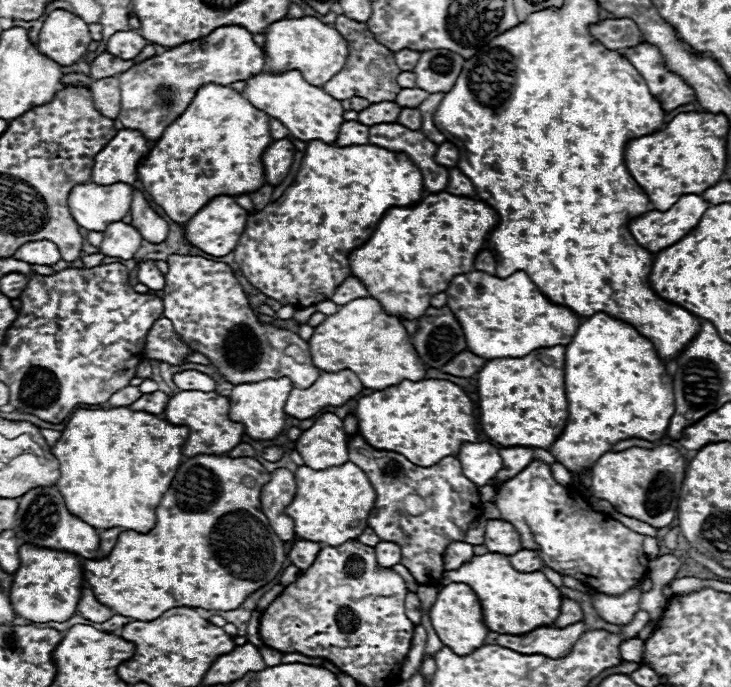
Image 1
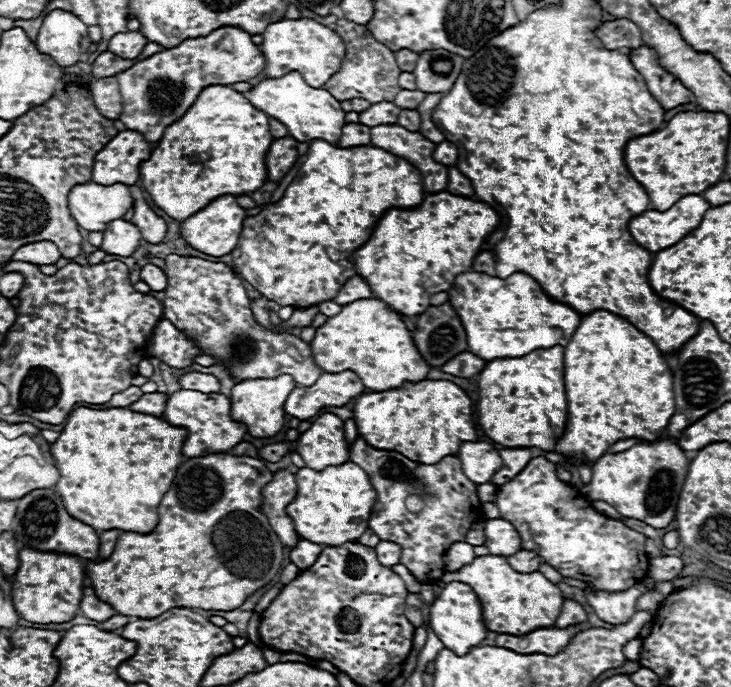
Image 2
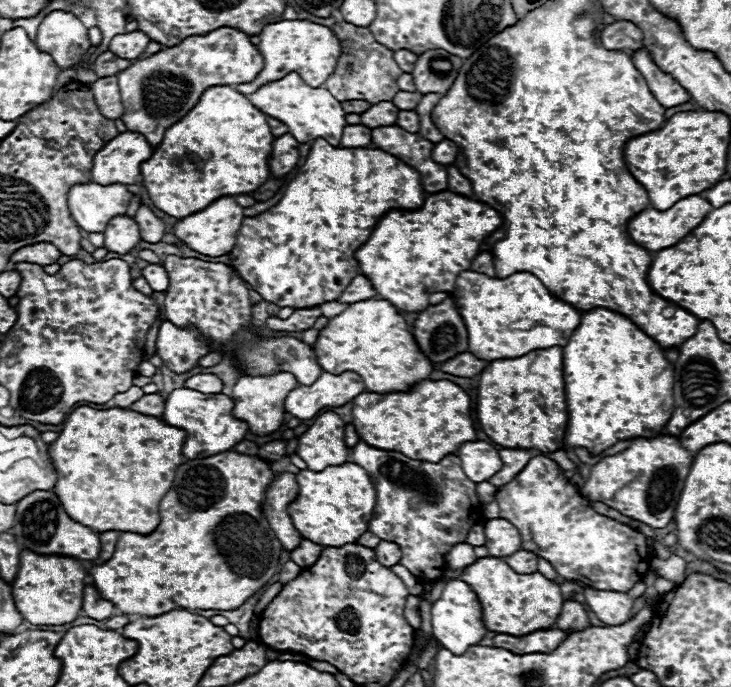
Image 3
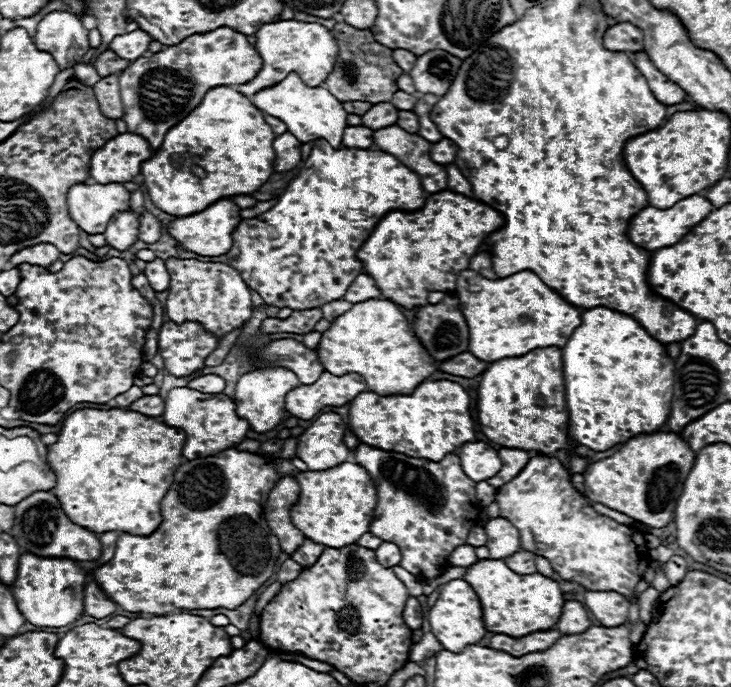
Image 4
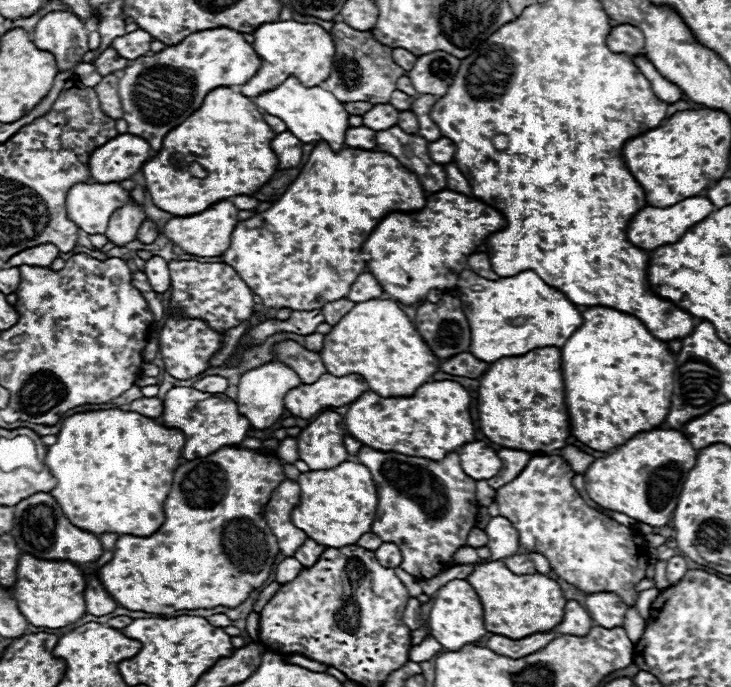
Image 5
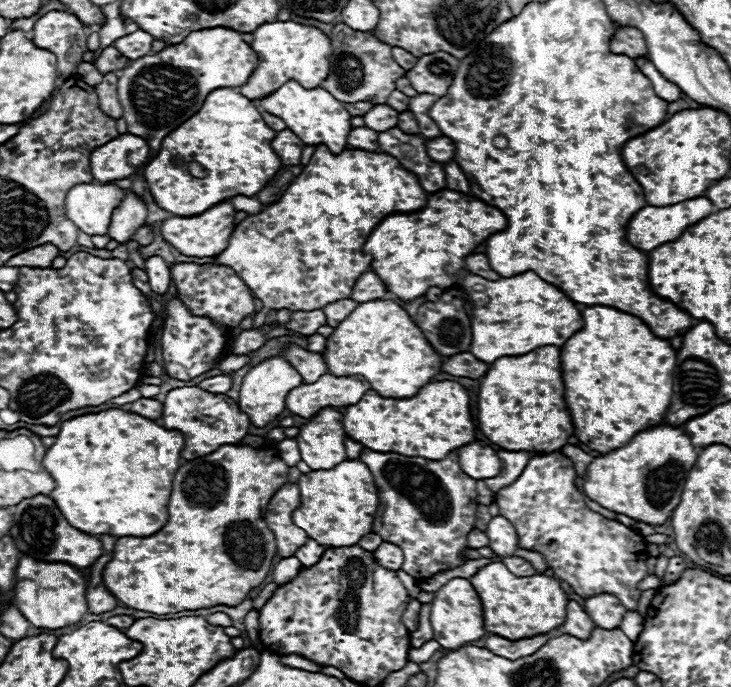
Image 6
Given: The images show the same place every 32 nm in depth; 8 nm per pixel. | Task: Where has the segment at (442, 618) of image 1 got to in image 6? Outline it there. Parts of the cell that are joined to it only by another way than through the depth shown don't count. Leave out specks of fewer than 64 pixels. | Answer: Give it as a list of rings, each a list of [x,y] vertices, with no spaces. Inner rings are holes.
[[[452,578],[434,594],[430,624],[434,630],[434,640],[446,650],[458,650],[464,644],[480,640],[486,634],[484,620],[482,620],[482,602],[480,602],[474,586],[470,584],[470,580]]]

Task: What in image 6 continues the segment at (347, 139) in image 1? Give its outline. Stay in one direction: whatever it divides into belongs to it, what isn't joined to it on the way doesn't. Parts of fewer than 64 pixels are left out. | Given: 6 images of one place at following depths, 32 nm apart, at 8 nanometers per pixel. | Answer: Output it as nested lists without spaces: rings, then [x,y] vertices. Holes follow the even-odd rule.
[[[366,126],[362,128],[352,128],[348,134],[348,146],[358,148],[358,150],[378,150],[378,134]]]

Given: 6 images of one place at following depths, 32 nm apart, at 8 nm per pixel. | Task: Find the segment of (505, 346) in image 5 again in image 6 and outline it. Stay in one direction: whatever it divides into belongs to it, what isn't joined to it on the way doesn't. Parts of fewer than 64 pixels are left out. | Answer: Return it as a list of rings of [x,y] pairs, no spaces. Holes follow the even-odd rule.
[[[466,272],[458,286],[466,294],[464,308],[472,326],[470,352],[486,364],[504,356],[520,356],[542,346],[560,348],[584,324],[576,304],[534,272],[522,272],[500,280],[486,280]]]

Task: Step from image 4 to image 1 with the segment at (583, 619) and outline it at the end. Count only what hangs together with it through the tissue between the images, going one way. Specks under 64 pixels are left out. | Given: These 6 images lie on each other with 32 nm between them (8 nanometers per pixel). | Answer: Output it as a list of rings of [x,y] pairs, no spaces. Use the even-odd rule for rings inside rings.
[[[562,596],[560,616],[554,620],[554,626],[556,626],[556,628],[566,628],[566,626],[576,624],[576,622],[582,622],[582,620],[584,620],[584,614],[582,614],[580,604]]]

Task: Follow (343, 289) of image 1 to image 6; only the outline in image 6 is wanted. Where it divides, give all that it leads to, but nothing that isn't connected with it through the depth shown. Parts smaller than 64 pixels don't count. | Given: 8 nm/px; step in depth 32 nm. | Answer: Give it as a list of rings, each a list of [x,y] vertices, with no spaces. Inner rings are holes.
[[[364,272],[350,294],[350,300],[356,302],[368,302],[368,300],[380,300],[386,294],[386,286],[380,282],[380,278],[374,272]]]

